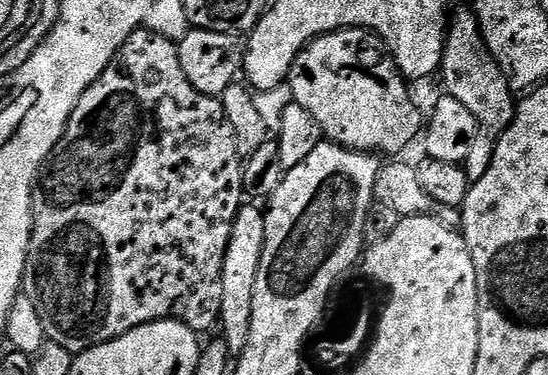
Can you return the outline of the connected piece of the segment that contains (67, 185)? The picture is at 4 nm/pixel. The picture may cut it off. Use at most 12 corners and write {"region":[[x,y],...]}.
{"region":[[148,28],[33,191],[23,293],[80,352],[220,319],[245,193]]}

